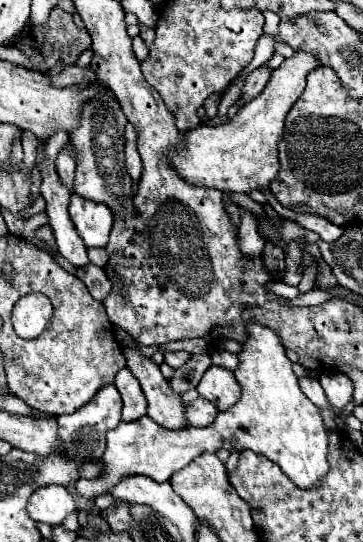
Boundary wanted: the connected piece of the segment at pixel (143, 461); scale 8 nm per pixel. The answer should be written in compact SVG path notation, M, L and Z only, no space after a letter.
M249 324L247 334L249 340L243 344L243 352L239 352L241 364L235 370L235 378L243 390L241 400L235 406L219 412L215 422L205 428L165 430L149 416L135 422L121 422L119 428L107 432L107 450L103 454L101 476L93 480L81 478L75 484L75 490L85 498L95 500L127 476L143 474L155 482L165 482L175 470L187 466L201 452L215 452L219 448L249 448L273 460L295 484L299 484L299 488L317 486L329 472L329 440L323 416L319 408L301 392L279 336L261 324Z

